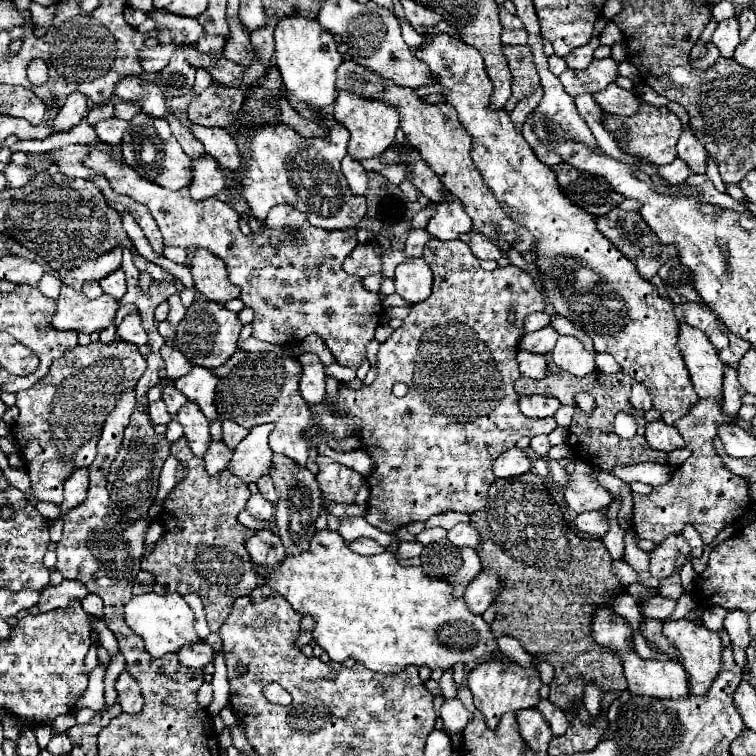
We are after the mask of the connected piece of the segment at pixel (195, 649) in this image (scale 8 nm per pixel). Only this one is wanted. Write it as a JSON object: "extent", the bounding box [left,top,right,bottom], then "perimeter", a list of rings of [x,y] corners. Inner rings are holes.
{"extent":[178,643,214,669],"perimeter":[[[196,643],[196,645],[184,645],[178,651],[178,659],[182,665],[186,667],[194,667],[194,669],[204,669],[208,663],[212,663],[214,659],[214,649],[206,643]]]}

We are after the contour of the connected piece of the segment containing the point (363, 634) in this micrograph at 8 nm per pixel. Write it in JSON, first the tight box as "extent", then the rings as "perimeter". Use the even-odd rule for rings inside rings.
{"extent":[260,531,498,673],"perimeter":[[[316,531],[306,553],[286,557],[274,573],[268,577],[260,575],[260,579],[264,585],[282,593],[296,613],[312,615],[316,619],[312,635],[330,659],[338,663],[354,657],[370,671],[380,673],[400,673],[408,665],[426,665],[430,669],[446,671],[456,663],[478,663],[498,651],[490,625],[482,619],[482,615],[474,615],[462,597],[454,599],[448,583],[426,575],[422,567],[402,567],[388,551],[372,557],[356,555],[336,531]]]}

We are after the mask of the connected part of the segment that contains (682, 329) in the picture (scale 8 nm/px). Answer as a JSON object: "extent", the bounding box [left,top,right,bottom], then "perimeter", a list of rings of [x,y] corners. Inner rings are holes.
{"extent":[678,319,724,399],"perimeter":[[[682,319],[678,321],[678,347],[684,357],[684,363],[690,373],[690,381],[698,393],[698,397],[718,397],[722,399],[722,377],[724,377],[724,363],[720,363],[720,357],[716,349],[710,345],[708,337],[694,327],[688,327]]]}

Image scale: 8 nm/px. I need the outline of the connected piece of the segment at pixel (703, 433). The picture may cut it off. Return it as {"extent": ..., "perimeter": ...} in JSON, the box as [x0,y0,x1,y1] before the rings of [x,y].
{"extent":[632,399,752,545],"perimeter":[[[700,399],[696,405],[690,407],[688,415],[680,417],[680,421],[674,423],[682,439],[686,441],[686,447],[692,449],[692,457],[674,471],[668,483],[654,487],[650,495],[634,493],[632,523],[640,539],[660,543],[666,535],[680,533],[686,525],[692,525],[702,535],[702,541],[710,545],[724,527],[740,521],[748,513],[752,505],[748,497],[748,481],[730,473],[712,447],[718,423],[730,423],[730,419],[734,417],[726,415],[722,411],[722,403],[716,403],[716,399]]]}

